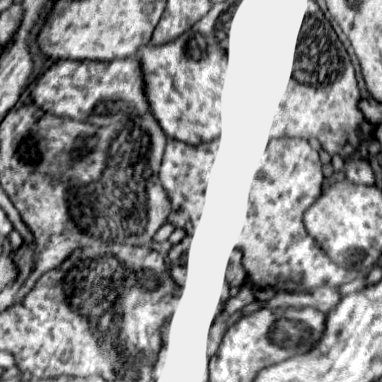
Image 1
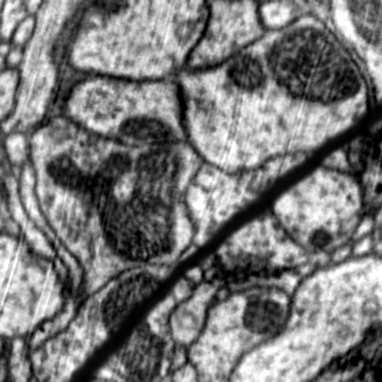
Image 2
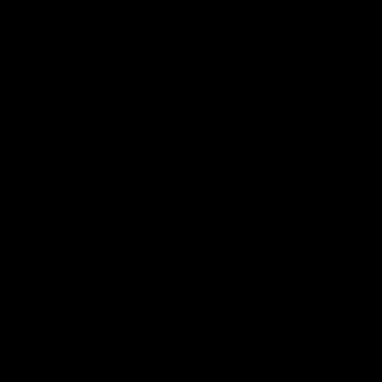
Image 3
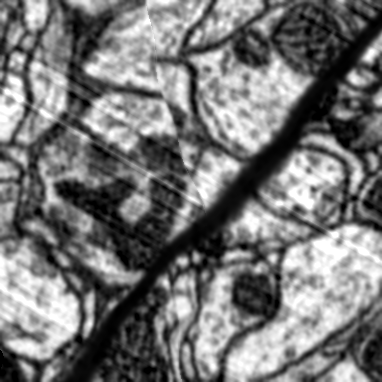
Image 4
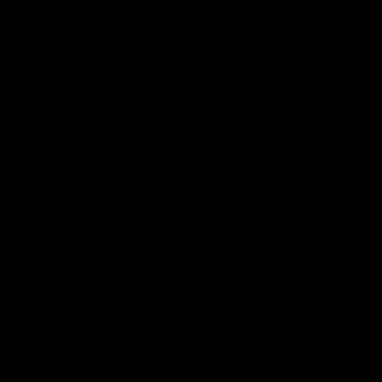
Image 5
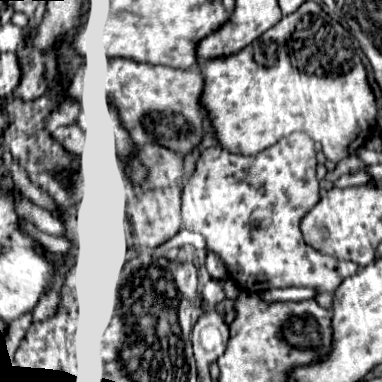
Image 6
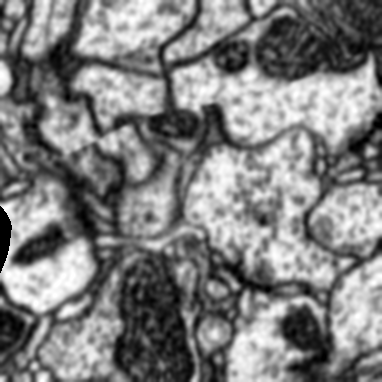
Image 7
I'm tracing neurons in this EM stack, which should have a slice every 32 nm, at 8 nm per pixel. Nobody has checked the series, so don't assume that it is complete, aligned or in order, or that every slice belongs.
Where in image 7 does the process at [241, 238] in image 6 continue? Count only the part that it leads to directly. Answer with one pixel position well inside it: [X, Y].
[253, 203]

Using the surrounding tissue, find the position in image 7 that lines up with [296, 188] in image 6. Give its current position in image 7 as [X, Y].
[298, 182]

